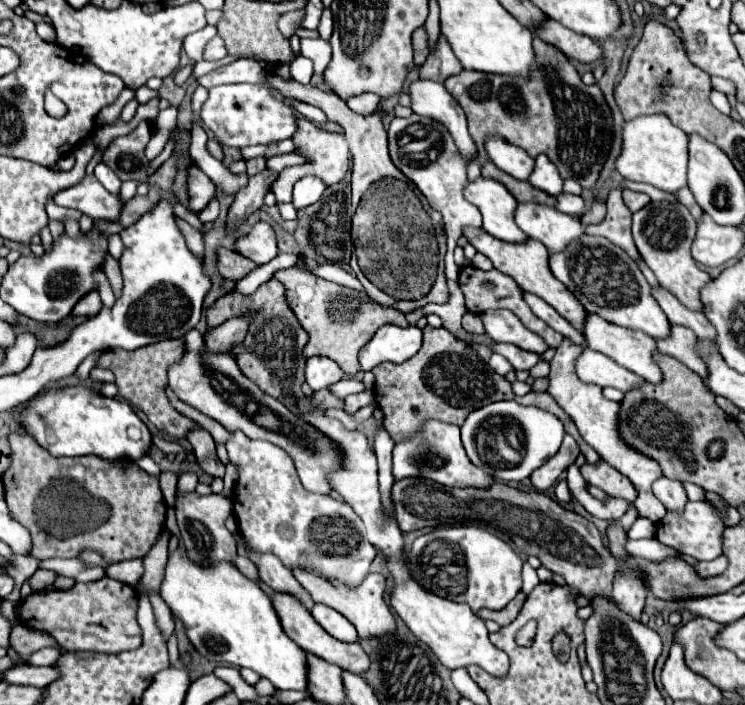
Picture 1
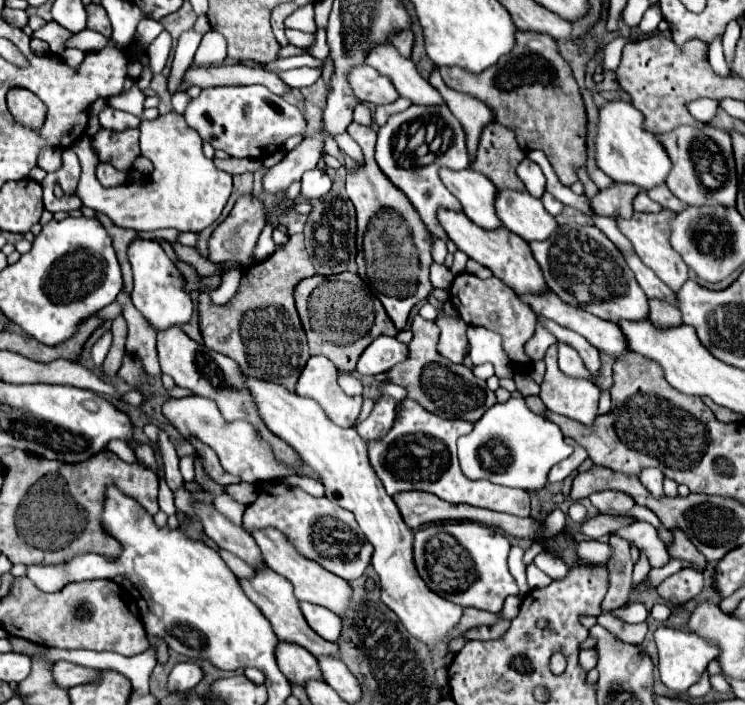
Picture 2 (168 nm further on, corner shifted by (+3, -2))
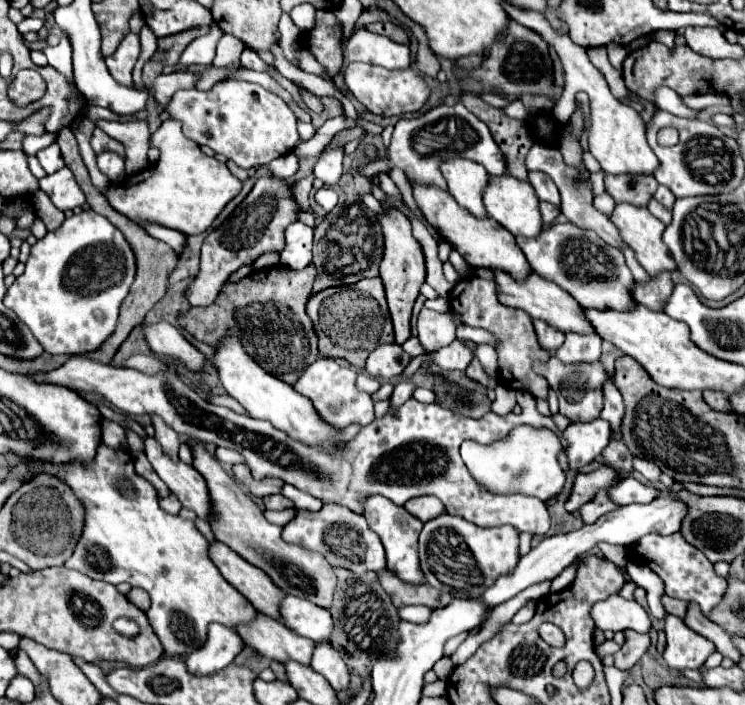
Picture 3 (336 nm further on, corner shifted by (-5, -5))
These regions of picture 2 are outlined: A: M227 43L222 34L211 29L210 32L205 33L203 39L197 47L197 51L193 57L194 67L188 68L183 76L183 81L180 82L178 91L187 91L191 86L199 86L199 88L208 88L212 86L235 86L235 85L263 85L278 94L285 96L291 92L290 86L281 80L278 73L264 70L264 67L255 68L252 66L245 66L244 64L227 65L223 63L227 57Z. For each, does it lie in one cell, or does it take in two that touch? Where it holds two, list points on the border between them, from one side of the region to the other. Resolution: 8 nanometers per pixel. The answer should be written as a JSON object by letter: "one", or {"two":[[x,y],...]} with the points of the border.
{"A":{"two":[[222,63],[208,65],[194,67]]}}

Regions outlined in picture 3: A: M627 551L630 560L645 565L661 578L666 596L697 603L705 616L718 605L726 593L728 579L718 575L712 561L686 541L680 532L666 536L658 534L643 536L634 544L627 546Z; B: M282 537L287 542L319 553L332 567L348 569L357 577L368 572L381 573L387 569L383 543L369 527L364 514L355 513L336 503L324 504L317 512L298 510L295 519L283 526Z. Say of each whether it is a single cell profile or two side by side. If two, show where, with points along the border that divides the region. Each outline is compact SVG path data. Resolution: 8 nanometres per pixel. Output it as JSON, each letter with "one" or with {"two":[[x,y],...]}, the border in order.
{"A":"one","B":"one"}

